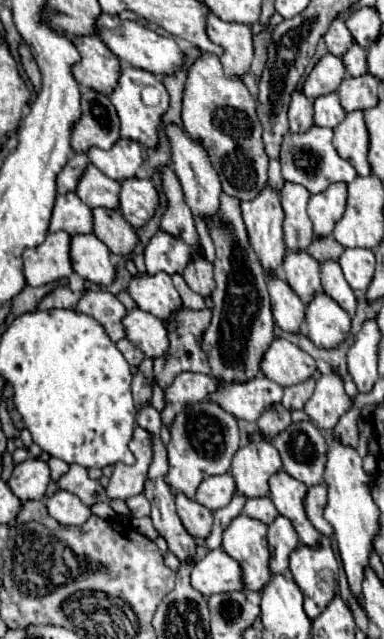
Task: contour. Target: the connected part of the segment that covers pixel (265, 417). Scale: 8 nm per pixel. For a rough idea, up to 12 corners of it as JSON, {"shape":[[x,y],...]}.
{"shape":[[278,402],[262,412],[258,428],[274,438],[288,422],[290,412]]}

